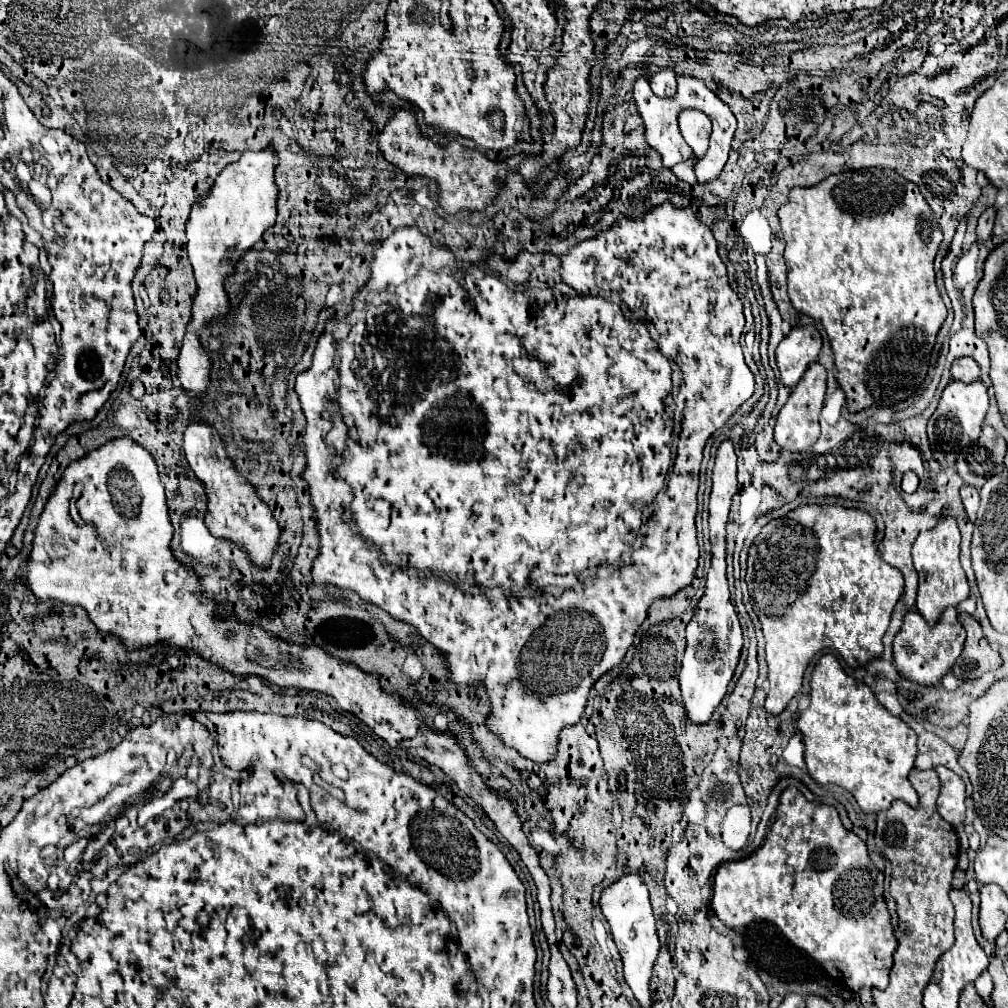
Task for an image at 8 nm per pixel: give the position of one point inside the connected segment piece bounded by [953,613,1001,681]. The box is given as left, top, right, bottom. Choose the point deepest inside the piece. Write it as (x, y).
(977, 658)

